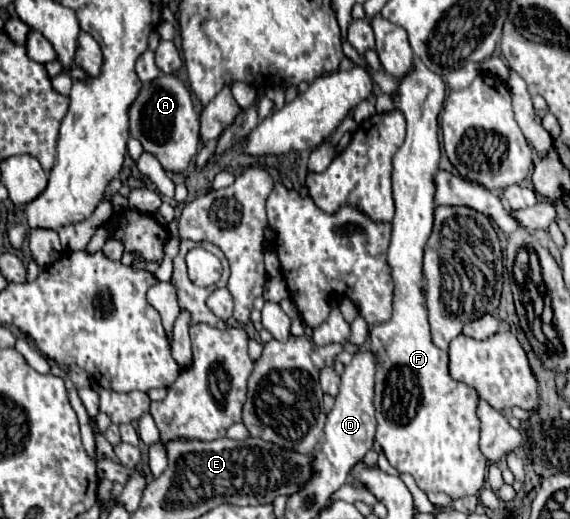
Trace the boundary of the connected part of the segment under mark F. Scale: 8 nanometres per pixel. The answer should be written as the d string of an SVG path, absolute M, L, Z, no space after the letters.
M417 56L413 58L413 70L397 80L397 92L391 94L395 110L405 116L407 136L403 146L393 158L393 196L395 196L395 218L389 246L391 276L395 282L395 304L393 318L381 326L371 328L371 352L375 356L375 416L377 434L375 440L383 448L389 464L397 472L407 472L415 478L423 492L445 492L451 498L479 494L485 484L487 458L479 450L479 394L473 386L455 382L449 376L449 356L431 342L427 308L423 298L423 246L433 226L433 174L439 168L439 140L437 140L437 114L445 100L445 82L439 74L433 74Z

